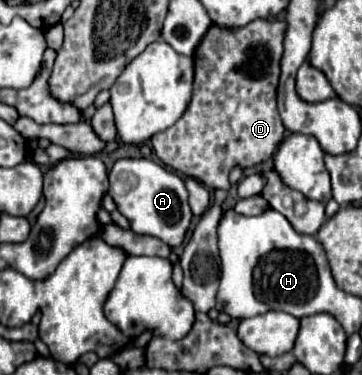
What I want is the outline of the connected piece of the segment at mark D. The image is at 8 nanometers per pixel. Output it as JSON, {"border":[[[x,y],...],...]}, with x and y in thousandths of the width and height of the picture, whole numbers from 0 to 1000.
{"border":[[[704,51],[677,72],[610,72],[594,61],[583,67],[533,147],[539,216],[517,296],[483,333],[417,365],[428,413],[461,445],[544,477],[572,504],[633,504],[633,461],[644,445],[693,451],[760,413],[771,381],[787,365],[787,339],[765,301],[765,221],[776,200],[787,88],[793,56],[743,51]]]}

